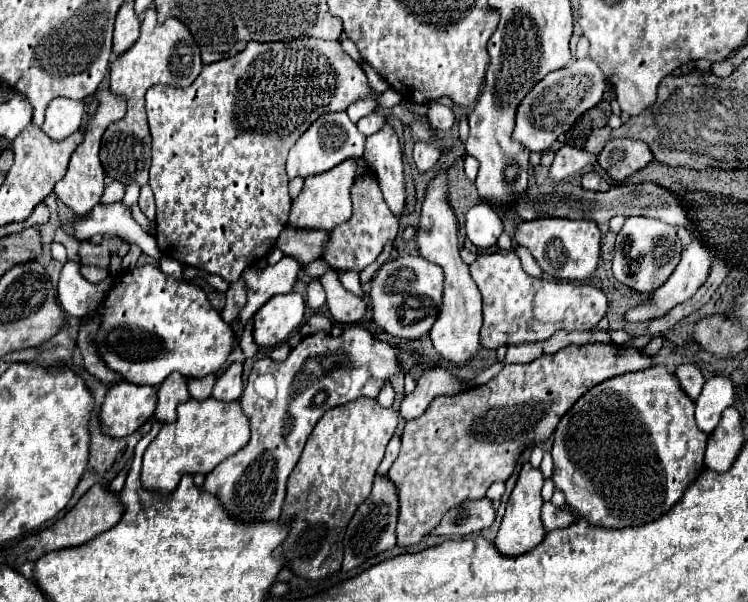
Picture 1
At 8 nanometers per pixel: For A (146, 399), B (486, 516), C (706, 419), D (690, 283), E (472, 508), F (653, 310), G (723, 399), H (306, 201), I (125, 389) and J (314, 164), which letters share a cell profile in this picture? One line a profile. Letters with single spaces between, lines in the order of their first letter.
A I
B E
C G
D F
H
J

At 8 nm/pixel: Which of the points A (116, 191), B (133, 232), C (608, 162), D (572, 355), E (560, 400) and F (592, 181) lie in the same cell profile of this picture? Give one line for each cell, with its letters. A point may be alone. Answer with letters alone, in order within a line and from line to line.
A
B
C
D E
F

